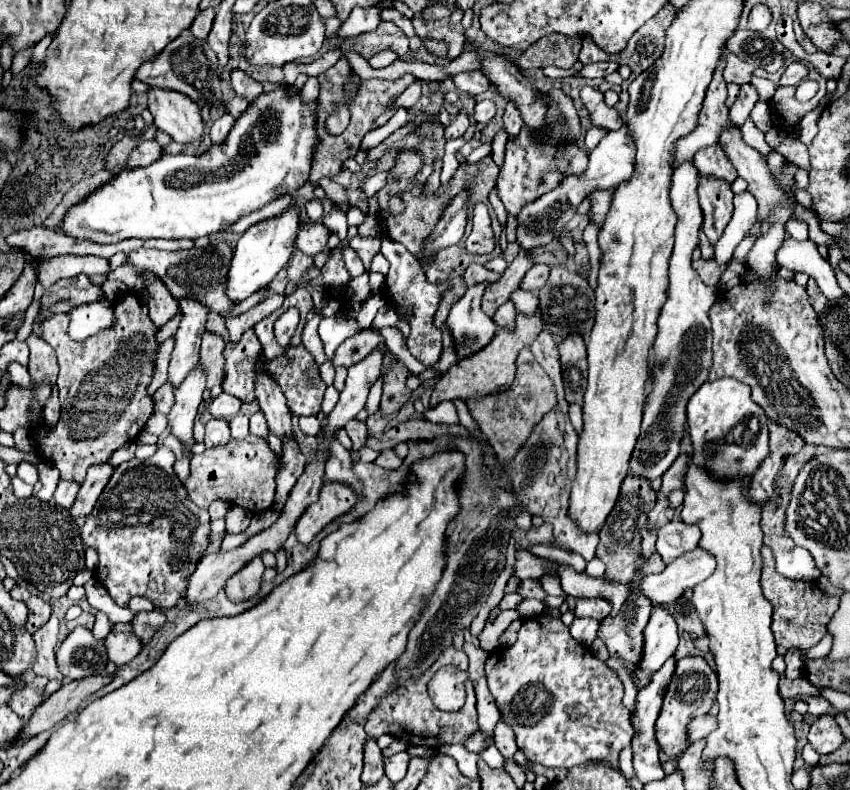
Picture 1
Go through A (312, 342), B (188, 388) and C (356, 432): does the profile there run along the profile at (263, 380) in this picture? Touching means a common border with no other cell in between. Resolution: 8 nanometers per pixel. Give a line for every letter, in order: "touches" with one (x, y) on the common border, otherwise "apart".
A: apart
B: apart
C: apart

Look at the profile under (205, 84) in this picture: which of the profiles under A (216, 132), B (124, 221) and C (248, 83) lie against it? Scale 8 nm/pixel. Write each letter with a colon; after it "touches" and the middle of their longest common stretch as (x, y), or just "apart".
A: touches (230, 114)
B: touches (242, 114)
C: touches (243, 98)

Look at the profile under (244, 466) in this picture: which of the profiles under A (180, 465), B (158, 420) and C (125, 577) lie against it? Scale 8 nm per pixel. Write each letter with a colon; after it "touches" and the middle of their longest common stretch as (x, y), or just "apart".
A: touches (189, 470)
B: apart
C: touches (191, 499)

